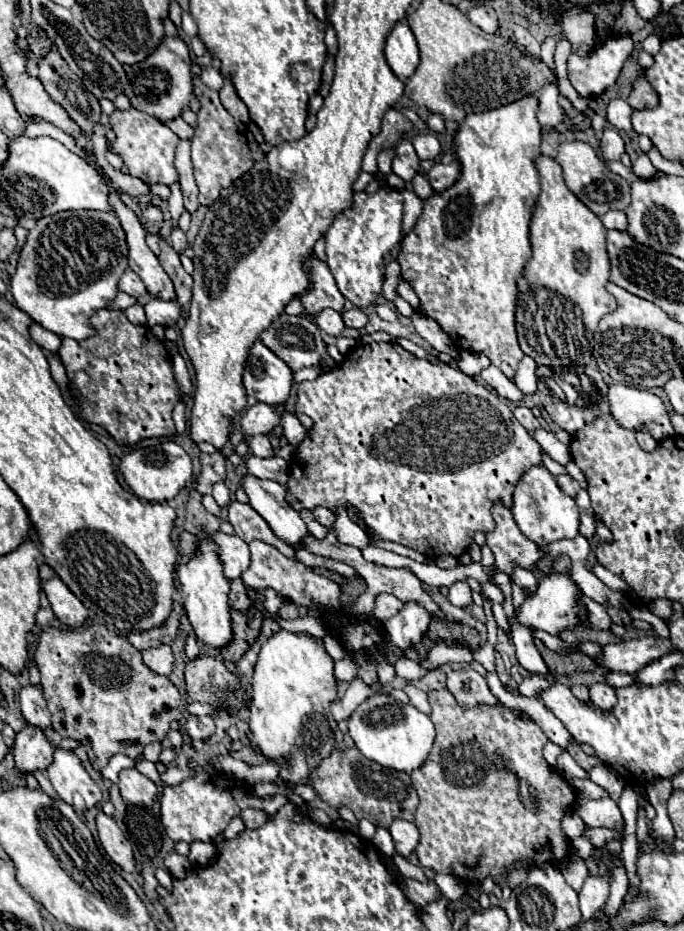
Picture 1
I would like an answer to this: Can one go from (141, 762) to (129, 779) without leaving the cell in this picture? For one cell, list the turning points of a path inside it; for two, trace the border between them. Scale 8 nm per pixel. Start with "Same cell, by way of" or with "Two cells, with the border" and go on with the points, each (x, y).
Two cells, with the border (135, 767), (136, 770), (138, 770), (138, 772), (141, 772), (144, 776), (146, 776), (146, 778), (149, 778), (152, 782), (155, 782), (157, 784)

